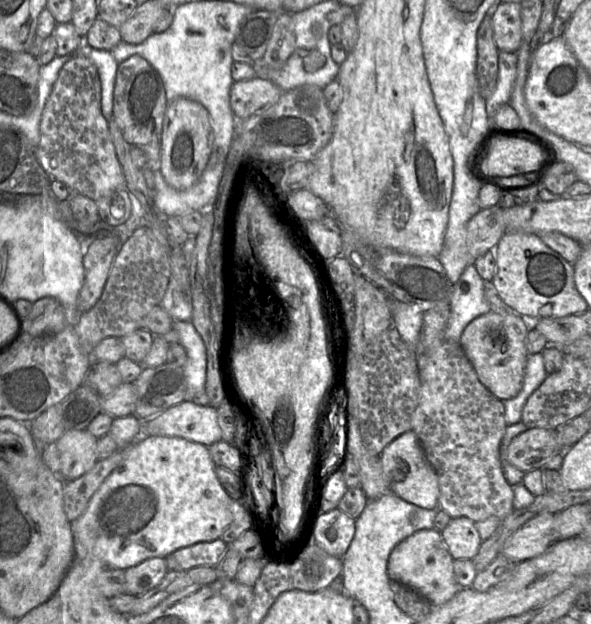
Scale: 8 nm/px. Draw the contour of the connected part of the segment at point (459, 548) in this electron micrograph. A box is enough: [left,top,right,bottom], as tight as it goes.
[441,518,482,560]

